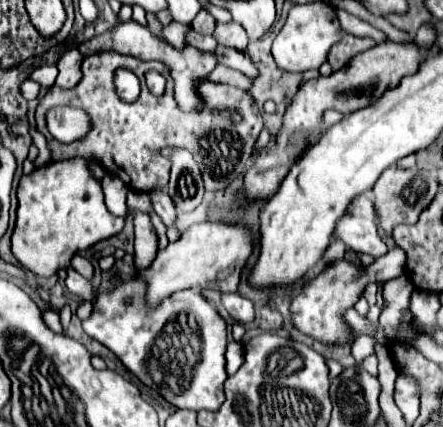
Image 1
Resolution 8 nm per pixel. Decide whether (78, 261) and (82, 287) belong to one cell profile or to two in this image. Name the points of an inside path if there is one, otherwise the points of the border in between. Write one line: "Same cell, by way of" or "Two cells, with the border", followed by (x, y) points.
Two cells, with the border (70, 267), (73, 267), (77, 272), (79, 272), (79, 274), (82, 274), (85, 278), (88, 278), (91, 281)

